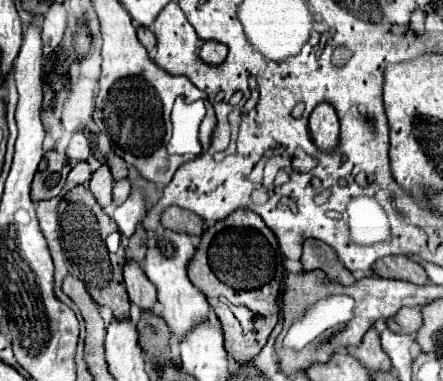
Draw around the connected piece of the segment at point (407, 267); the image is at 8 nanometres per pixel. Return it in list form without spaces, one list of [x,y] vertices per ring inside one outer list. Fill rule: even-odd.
[[[389,255],[385,259],[379,259],[377,265],[373,265],[373,271],[375,275],[385,279],[401,279],[401,281],[427,279],[425,269],[405,255]]]

